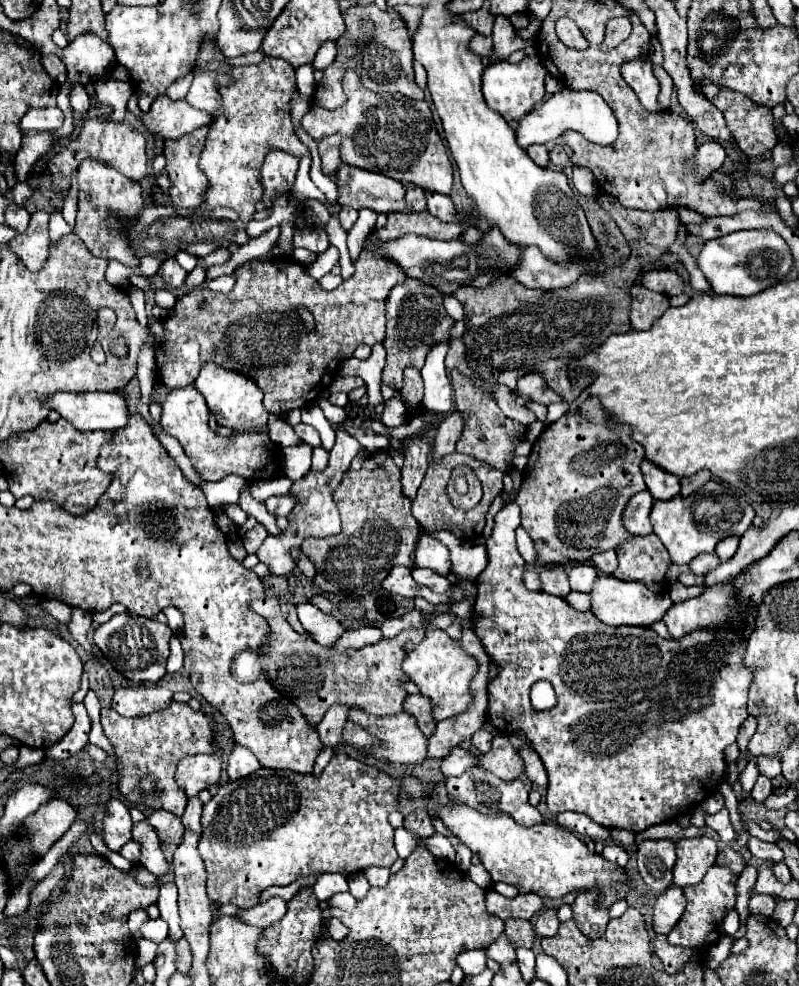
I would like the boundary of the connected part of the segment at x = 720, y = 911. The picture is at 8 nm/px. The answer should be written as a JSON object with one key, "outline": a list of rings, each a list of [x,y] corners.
{"outline":[[[710,866],[706,876],[702,878],[702,882],[694,884],[694,886],[686,886],[684,894],[686,894],[686,910],[680,918],[680,922],[674,926],[674,930],[668,934],[668,942],[676,944],[676,946],[696,946],[696,944],[712,944],[722,936],[722,918],[726,916],[728,910],[734,908],[736,902],[736,876],[732,876],[732,872],[728,872],[726,868],[720,866]]]}

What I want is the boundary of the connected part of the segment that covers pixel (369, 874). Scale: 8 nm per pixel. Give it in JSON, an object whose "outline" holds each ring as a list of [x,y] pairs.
{"outline":[[[370,866],[364,870],[364,876],[368,878],[370,886],[384,886],[388,884],[388,876],[390,876],[390,870],[388,868],[378,868],[378,866]]]}

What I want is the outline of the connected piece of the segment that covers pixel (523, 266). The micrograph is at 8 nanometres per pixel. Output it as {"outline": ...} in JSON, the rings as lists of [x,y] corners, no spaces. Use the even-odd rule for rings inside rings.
{"outline":[[[528,246],[520,254],[520,262],[508,270],[508,274],[524,284],[526,288],[542,288],[542,290],[554,290],[564,288],[580,274],[586,274],[588,270],[580,264],[572,264],[570,268],[560,268],[558,264],[552,264],[552,260],[544,258],[544,254],[536,246]]]}

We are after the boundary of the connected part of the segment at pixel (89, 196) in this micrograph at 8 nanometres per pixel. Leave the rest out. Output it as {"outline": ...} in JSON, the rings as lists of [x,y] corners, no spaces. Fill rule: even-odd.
{"outline":[[[86,158],[82,160],[78,168],[78,182],[80,182],[80,194],[78,194],[78,212],[76,212],[76,234],[84,240],[84,244],[90,248],[94,256],[104,256],[108,260],[120,260],[126,266],[136,266],[138,258],[134,252],[128,248],[124,238],[112,236],[108,232],[106,216],[116,214],[116,216],[136,216],[142,204],[142,190],[140,184],[126,178],[120,170],[114,166],[104,164],[102,160],[96,158]]]}

